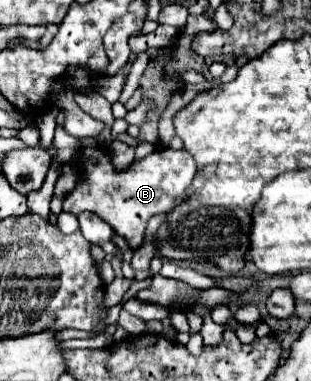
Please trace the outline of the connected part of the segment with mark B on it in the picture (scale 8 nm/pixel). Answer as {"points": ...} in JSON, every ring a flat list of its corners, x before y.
{"points":[[94,147,84,149,82,153,86,157,86,177,74,187,74,191,66,195,64,211,70,211,74,215,82,211,96,213,100,219,110,223,110,227,120,237,126,239,130,249,138,249,142,245,146,223,150,217,168,213,188,199,190,185,196,175,194,159,190,159,190,155,186,155,184,149,172,151,167,147,155,150,138,163,132,163,132,167,122,173,114,171,106,149]]}

